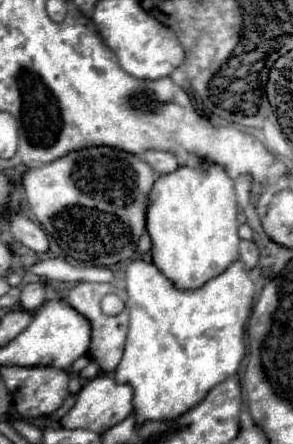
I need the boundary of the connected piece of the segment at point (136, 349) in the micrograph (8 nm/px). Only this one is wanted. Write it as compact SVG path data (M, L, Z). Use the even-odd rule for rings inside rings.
M137 258L127 264L127 294L129 338L115 382L133 388L137 428L147 420L179 418L195 408L213 386L237 372L245 356L245 322L255 294L241 262L231 264L199 290L177 290L153 262Z

